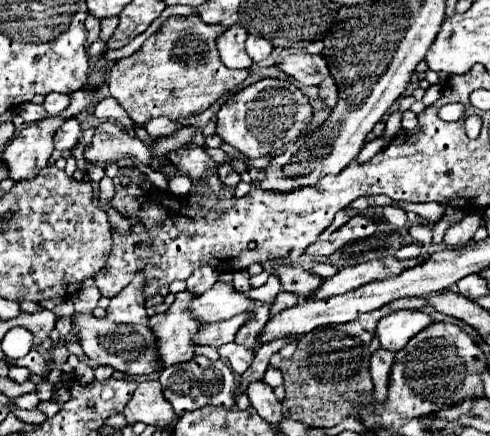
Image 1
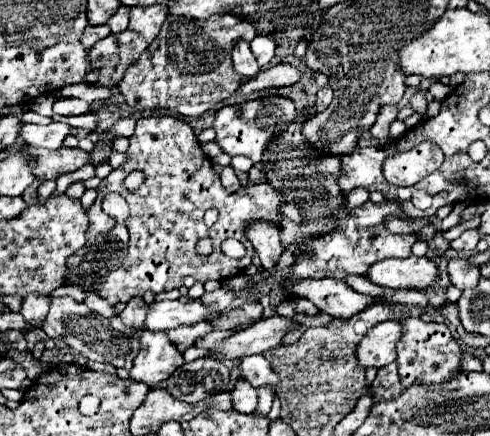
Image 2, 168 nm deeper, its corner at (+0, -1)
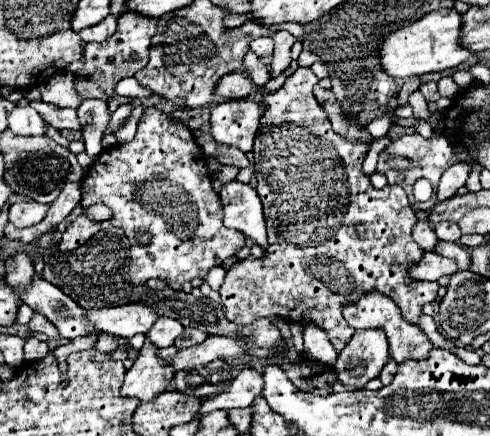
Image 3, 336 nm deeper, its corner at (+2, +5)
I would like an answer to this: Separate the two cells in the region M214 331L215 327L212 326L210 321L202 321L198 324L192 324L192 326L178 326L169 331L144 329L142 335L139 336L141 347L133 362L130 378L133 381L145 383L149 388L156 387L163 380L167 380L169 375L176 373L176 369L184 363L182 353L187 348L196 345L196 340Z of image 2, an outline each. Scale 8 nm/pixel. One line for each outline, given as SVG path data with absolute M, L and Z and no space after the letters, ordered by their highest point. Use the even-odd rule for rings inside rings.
M202 321L198 324L192 324L192 326L178 326L167 331L167 334L174 346L177 346L177 349L183 353L187 348L196 345L196 340L214 331L215 327L212 326L210 321Z
M144 329L139 336L141 347L139 354L133 362L130 371L130 378L136 382L143 382L149 388L156 387L157 384L167 380L169 375L176 373L176 369L184 363L184 356L170 341L167 331L155 331Z

